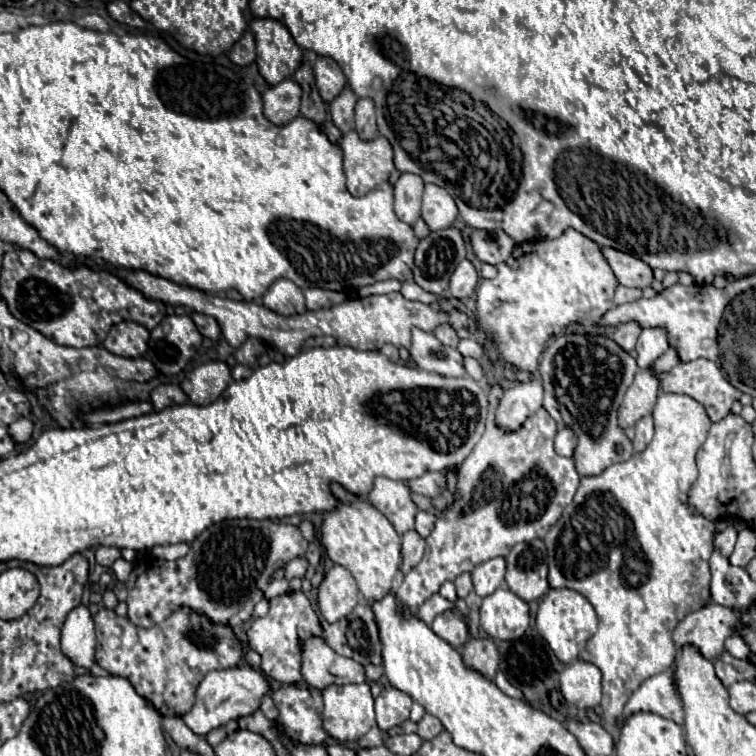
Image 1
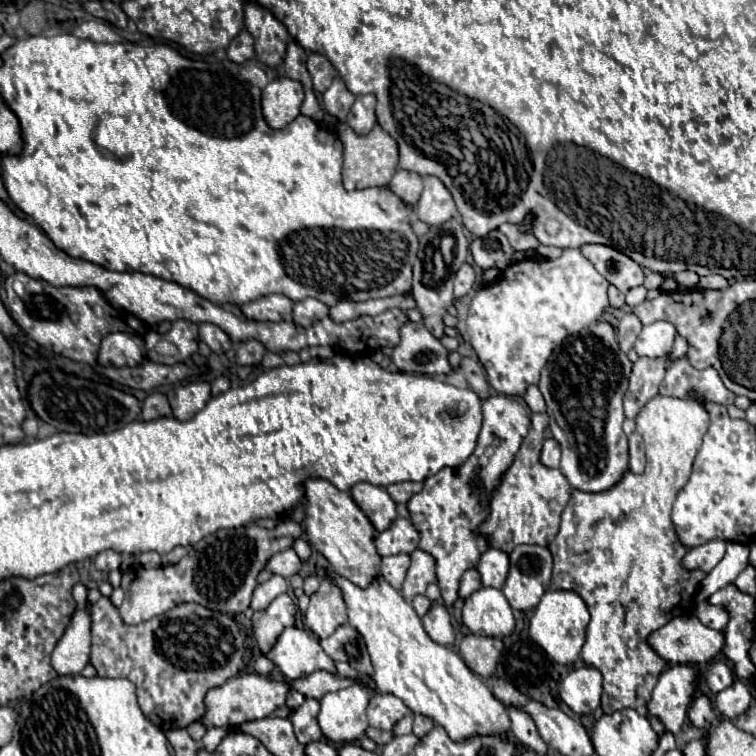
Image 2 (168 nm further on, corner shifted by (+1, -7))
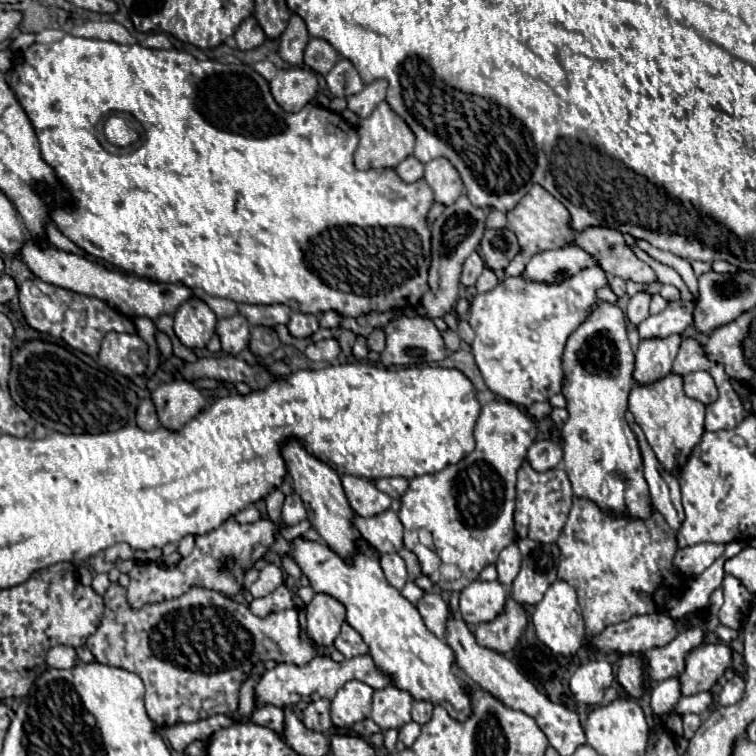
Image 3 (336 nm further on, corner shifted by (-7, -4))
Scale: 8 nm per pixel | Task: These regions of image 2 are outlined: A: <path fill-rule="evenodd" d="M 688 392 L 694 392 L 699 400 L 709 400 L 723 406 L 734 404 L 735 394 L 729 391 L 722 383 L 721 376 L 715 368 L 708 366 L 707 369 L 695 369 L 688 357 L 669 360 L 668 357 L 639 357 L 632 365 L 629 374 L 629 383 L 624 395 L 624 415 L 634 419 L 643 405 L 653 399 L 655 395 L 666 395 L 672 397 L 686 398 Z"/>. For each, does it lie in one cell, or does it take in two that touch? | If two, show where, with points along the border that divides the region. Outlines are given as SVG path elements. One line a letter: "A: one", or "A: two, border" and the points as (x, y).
A: two, border (669, 360), (658, 387), (659, 393)

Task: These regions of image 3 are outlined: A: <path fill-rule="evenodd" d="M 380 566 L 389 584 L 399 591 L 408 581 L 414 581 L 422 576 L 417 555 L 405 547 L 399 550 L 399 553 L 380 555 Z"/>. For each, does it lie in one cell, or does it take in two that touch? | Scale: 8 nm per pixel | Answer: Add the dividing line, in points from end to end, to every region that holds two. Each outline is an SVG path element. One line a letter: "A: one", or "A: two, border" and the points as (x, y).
A: two, border (398, 553), (404, 561), (410, 580)

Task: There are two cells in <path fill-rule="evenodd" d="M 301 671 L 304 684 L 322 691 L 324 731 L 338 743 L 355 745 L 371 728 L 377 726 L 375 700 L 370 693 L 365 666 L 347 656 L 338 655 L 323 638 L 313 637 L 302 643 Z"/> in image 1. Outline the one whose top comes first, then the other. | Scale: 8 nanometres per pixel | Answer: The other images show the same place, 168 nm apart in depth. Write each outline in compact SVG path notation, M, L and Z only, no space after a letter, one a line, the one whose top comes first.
M313 637L302 643L302 679L311 689L325 690L329 686L345 684L363 684L366 679L365 666L334 652L323 638Z
M368 682L363 684L345 684L343 686L329 686L322 691L324 698L323 727L329 736L338 743L355 745L362 736L377 726L375 700L370 693Z

